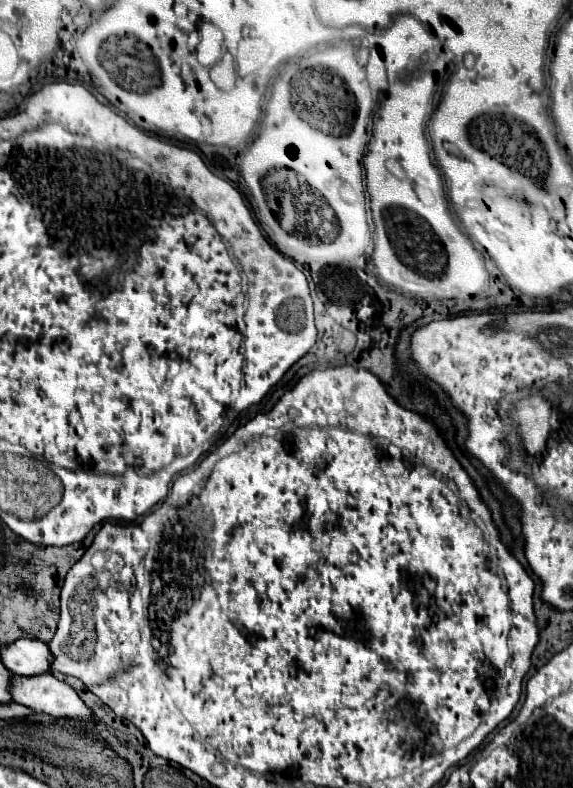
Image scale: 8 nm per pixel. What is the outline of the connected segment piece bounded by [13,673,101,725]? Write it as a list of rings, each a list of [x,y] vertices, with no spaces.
[[[45,673],[45,677],[13,677],[13,701],[21,703],[37,713],[51,715],[55,719],[75,719],[83,723],[95,723],[101,721],[95,717],[95,713],[81,701],[75,689],[71,689],[67,683],[55,679],[51,673]]]

